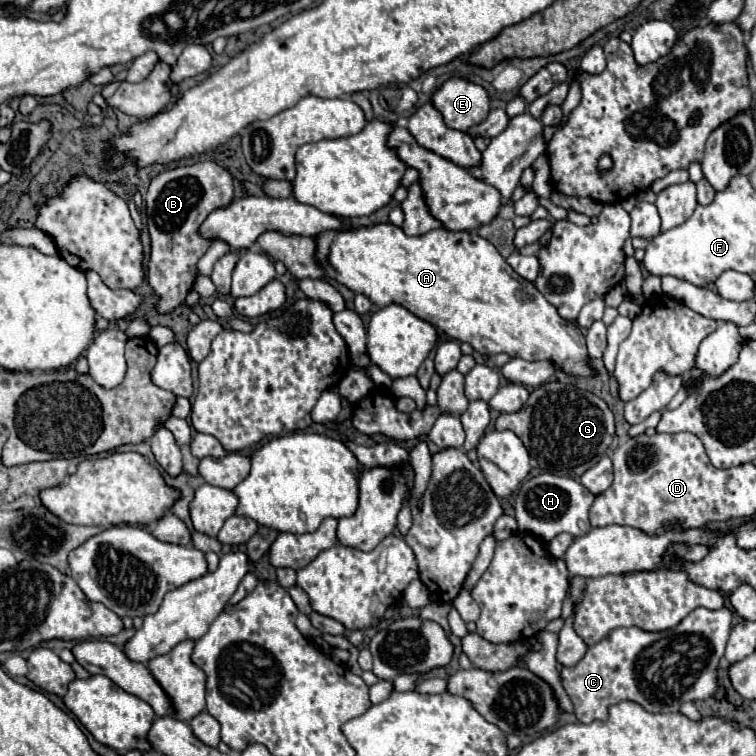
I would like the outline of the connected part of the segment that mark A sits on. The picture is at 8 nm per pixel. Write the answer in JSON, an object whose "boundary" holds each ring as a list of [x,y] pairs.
{"boundary":[[[376,224],[354,228],[352,232],[324,232],[316,244],[316,258],[326,270],[326,276],[354,292],[366,294],[376,306],[400,304],[458,342],[470,344],[480,354],[490,356],[504,352],[510,358],[526,358],[530,362],[550,358],[550,362],[558,362],[558,370],[570,376],[594,376],[590,358],[586,358],[586,338],[580,328],[564,320],[558,310],[546,302],[538,288],[520,278],[500,252],[476,232],[450,232],[446,228],[438,228],[422,236],[406,236],[402,228],[394,224]]]}

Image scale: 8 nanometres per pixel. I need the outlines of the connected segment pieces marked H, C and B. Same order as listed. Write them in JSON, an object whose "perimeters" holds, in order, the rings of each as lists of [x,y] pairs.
{"perimeters":[[[[540,474],[520,484],[518,492],[514,494],[514,518],[518,522],[518,530],[536,536],[542,542],[550,542],[550,538],[556,538],[562,532],[568,532],[572,536],[582,536],[592,530],[588,522],[588,510],[594,502],[594,494],[590,494],[580,482],[568,476],[556,476],[556,474]]],[[[696,608],[690,612],[678,626],[664,632],[644,632],[640,628],[616,628],[610,636],[594,646],[588,646],[588,652],[574,668],[562,668],[562,686],[574,704],[574,714],[582,724],[592,720],[604,720],[608,708],[632,700],[644,706],[648,712],[678,712],[680,704],[704,700],[716,692],[716,670],[718,662],[724,656],[728,634],[732,628],[732,614],[728,608],[706,610]]],[[[204,160],[192,166],[178,166],[164,170],[152,178],[146,192],[146,214],[148,214],[148,232],[150,232],[150,262],[146,280],[154,294],[158,296],[156,312],[172,314],[192,290],[196,280],[196,264],[206,254],[212,244],[210,238],[198,234],[206,214],[222,206],[230,206],[234,198],[232,176],[218,166],[216,162]]]]}

